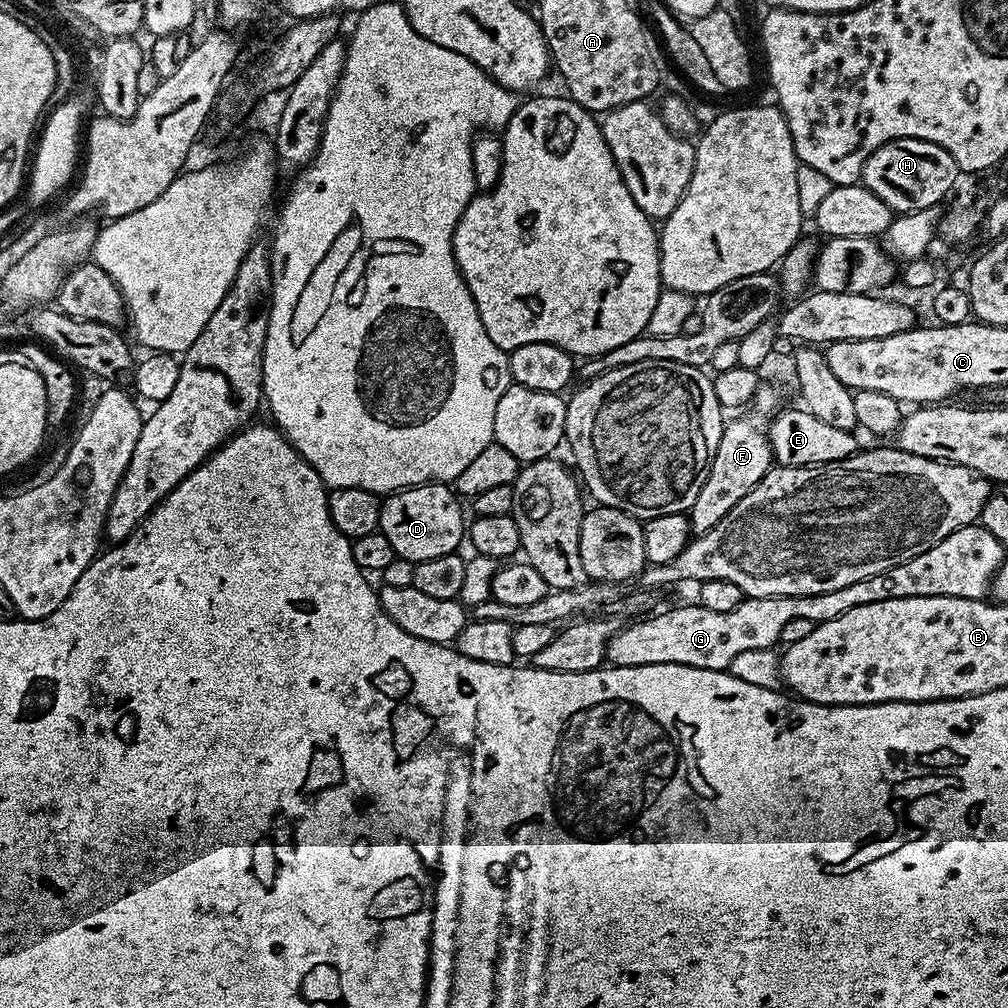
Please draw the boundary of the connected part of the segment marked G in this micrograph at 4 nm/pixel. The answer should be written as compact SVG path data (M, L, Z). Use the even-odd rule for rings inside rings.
M978 522L967 524L954 530L954 534L942 538L938 546L930 546L930 550L882 574L874 574L850 586L842 586L842 590L830 590L817 596L754 596L744 599L741 604L734 606L734 610L725 612L706 610L698 602L692 602L685 608L672 608L657 616L637 619L629 623L632 624L629 628L621 627L612 635L606 660L617 668L685 664L691 668L722 672L731 669L738 654L763 648L775 649L780 644L783 628L794 618L810 618L817 622L829 620L838 618L838 614L846 614L846 610L854 610L854 606L886 602L890 598L953 596L971 600L985 599L989 595L992 579L1005 562L1006 550L998 538L994 538L994 534L990 534L990 530Z

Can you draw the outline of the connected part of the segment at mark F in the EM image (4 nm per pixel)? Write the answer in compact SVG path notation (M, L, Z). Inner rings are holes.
M751 412L737 415L740 416L737 420L729 419L724 425L706 482L690 510L693 533L709 532L718 526L718 522L722 522L722 518L726 518L726 514L730 514L730 510L734 510L734 506L738 506L738 502L742 502L742 498L746 498L746 494L750 494L750 490L754 490L768 469L773 467L772 443L768 441L769 417Z

